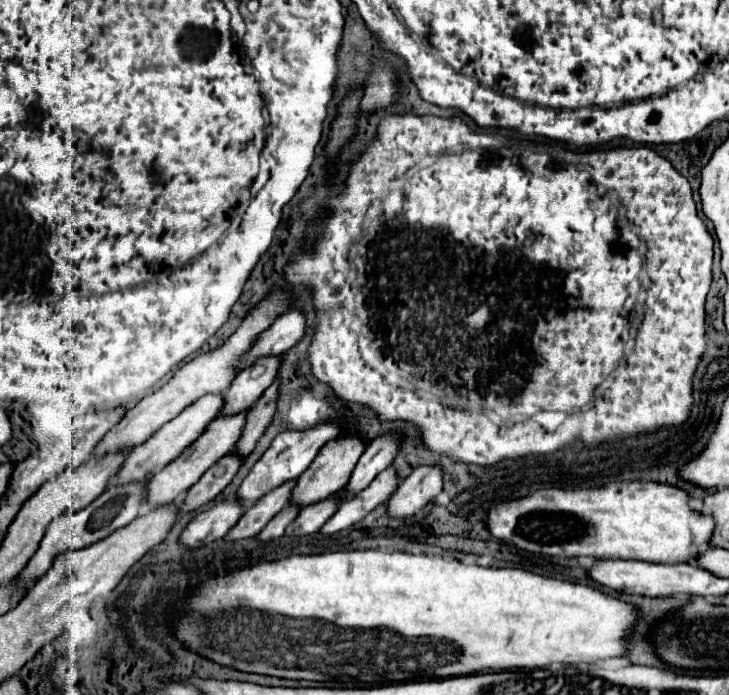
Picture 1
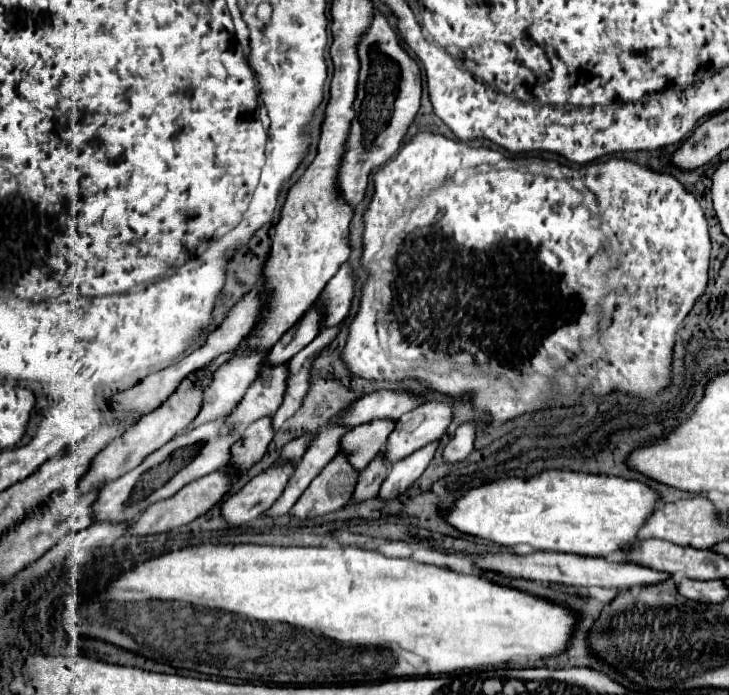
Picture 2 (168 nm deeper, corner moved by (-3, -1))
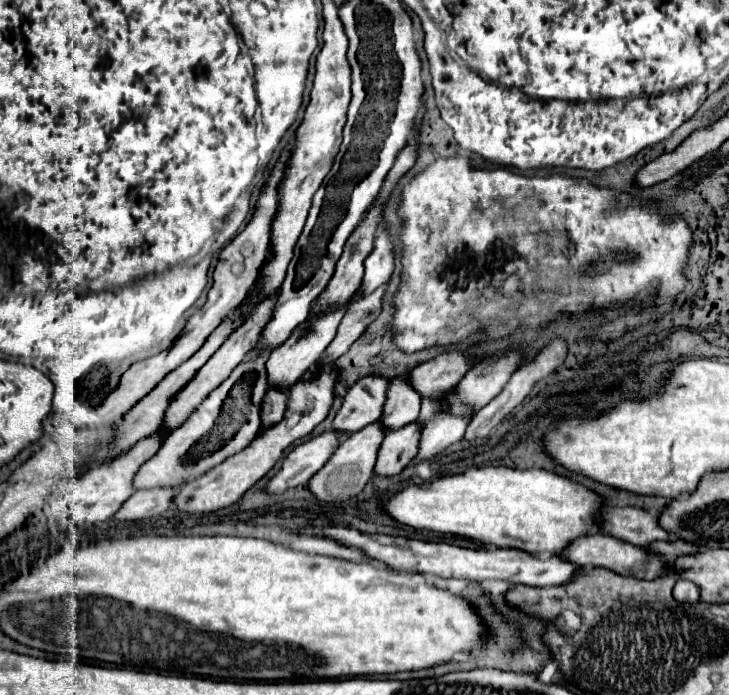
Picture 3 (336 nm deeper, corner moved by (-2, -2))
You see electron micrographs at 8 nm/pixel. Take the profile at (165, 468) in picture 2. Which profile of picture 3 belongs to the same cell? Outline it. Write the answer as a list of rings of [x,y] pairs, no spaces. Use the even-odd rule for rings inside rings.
[[[264,352],[252,360],[242,362],[218,388],[214,388],[204,402],[194,408],[192,416],[176,428],[160,448],[160,452],[150,458],[134,478],[136,488],[156,488],[156,486],[176,486],[192,478],[202,476],[216,464],[224,462],[228,456],[244,450],[260,432],[260,402],[268,390],[266,360],[270,352]]]

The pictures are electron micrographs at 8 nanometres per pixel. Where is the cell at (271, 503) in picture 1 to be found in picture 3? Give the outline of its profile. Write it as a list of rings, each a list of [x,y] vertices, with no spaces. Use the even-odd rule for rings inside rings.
[[[370,374],[350,386],[344,396],[342,408],[332,422],[332,430],[350,434],[372,424],[372,420],[376,422],[382,416],[388,384],[390,380],[386,376]]]

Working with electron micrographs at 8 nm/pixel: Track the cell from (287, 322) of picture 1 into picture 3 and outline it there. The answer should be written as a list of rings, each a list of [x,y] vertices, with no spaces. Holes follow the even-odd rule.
[[[388,226],[376,240],[376,246],[374,246],[372,254],[366,258],[364,266],[366,266],[366,272],[362,278],[362,286],[364,286],[362,294],[366,296],[366,294],[374,292],[380,284],[388,282],[394,272],[394,244],[390,242]]]

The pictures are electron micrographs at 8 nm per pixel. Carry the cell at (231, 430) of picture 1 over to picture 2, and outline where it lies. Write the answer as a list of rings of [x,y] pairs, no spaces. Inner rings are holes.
[[[267,367],[247,389],[245,397],[229,415],[229,427],[247,427],[261,415],[275,415],[285,393],[287,367]]]

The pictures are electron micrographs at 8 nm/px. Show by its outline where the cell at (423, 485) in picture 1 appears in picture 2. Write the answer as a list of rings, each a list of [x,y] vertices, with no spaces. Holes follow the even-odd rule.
[[[465,423],[455,431],[455,437],[447,443],[443,449],[443,463],[455,465],[461,463],[471,451],[473,451],[473,439],[475,439],[477,425],[475,423]]]

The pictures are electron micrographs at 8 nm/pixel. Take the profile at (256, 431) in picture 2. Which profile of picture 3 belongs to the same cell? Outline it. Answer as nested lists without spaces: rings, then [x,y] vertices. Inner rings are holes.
[[[270,386],[268,392],[264,394],[264,404],[260,406],[260,410],[262,410],[262,430],[274,426],[276,420],[282,420],[286,412],[286,390]]]

